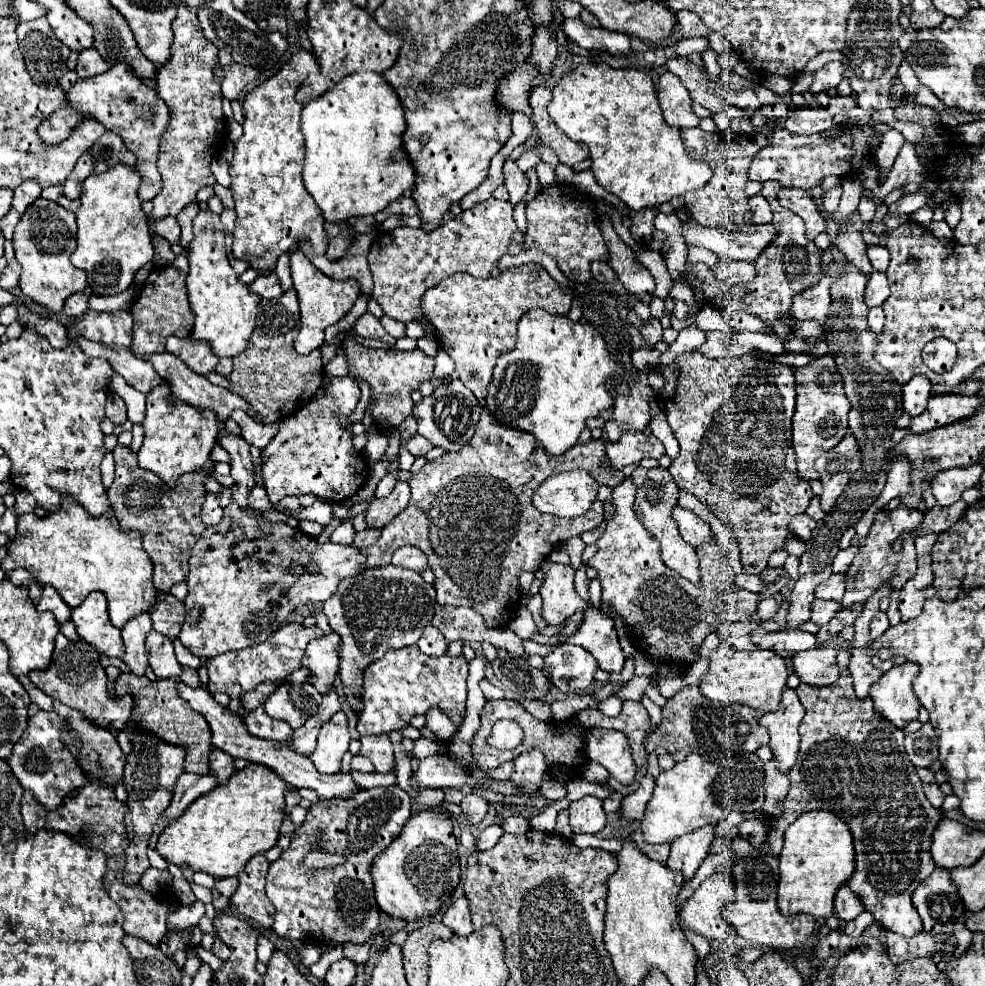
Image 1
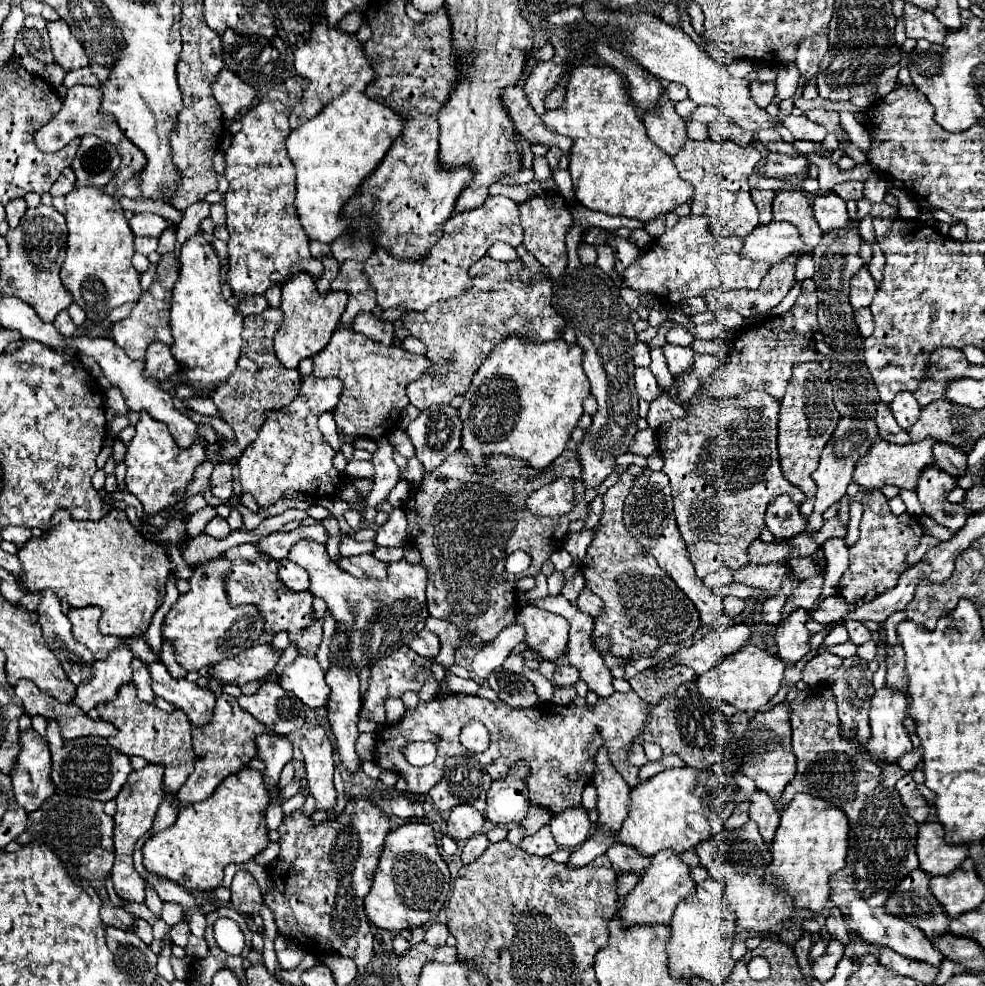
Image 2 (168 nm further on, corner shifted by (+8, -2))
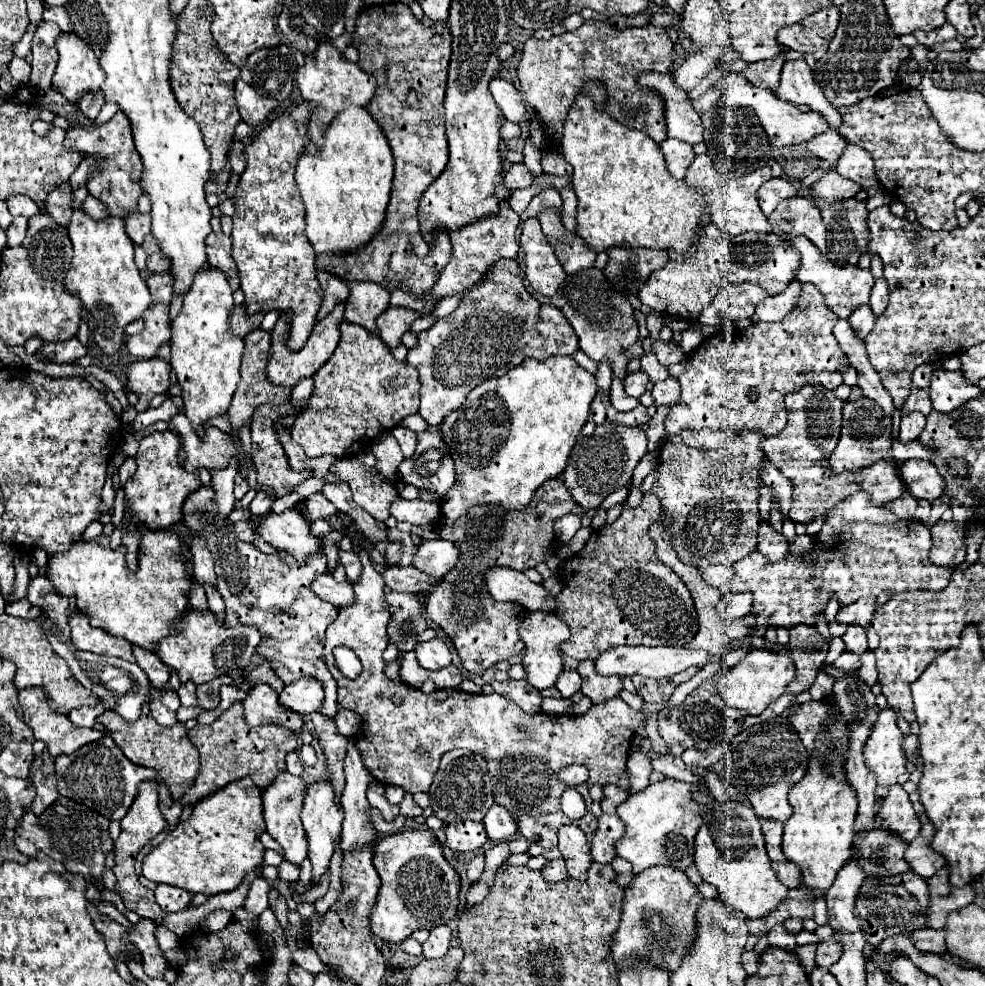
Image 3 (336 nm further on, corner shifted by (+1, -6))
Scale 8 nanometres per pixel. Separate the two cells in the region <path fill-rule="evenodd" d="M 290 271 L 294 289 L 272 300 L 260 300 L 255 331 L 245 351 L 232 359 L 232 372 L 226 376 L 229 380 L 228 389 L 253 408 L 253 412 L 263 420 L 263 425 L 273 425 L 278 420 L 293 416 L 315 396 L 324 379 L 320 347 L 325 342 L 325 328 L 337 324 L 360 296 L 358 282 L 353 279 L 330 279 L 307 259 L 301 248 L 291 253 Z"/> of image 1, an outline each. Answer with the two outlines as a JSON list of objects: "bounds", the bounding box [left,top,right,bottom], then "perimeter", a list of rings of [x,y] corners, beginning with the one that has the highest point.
[{"bounds":[290,248,360,355],"perimeter":[[[301,248],[291,253],[290,271],[300,314],[300,329],[293,346],[296,353],[306,355],[320,349],[325,342],[325,328],[337,324],[354,306],[360,296],[360,287],[353,279],[343,281],[330,279],[307,259]]]},{"bounds":[226,289,324,425],"perimeter":[[[294,289],[272,300],[261,299],[256,328],[247,348],[232,359],[232,372],[226,376],[228,389],[253,408],[253,412],[263,420],[263,425],[273,425],[293,416],[322,386],[324,365],[321,351],[317,349],[306,355],[296,353],[293,343],[299,329],[299,303]]]}]

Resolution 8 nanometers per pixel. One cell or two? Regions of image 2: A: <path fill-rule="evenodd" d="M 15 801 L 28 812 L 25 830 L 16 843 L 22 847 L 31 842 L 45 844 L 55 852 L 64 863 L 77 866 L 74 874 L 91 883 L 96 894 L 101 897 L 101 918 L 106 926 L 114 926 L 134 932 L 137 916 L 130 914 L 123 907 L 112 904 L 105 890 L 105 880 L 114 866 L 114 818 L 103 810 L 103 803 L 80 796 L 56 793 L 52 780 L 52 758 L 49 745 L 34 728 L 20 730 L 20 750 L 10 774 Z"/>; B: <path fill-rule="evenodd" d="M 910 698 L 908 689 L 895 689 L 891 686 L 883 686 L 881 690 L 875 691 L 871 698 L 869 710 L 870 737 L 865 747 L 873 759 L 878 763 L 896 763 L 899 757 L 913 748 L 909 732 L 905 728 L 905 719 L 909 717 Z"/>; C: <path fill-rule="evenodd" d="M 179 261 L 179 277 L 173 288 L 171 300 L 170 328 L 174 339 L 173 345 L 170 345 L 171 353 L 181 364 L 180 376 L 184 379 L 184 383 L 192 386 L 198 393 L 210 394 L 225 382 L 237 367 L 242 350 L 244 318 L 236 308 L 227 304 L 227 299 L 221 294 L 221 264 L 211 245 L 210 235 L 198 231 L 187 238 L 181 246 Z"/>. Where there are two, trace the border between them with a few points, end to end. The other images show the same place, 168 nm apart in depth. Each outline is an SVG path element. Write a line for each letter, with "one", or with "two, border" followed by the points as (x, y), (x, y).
A: two, border (56, 793), (42, 803), (28, 813)
B: one
C: one

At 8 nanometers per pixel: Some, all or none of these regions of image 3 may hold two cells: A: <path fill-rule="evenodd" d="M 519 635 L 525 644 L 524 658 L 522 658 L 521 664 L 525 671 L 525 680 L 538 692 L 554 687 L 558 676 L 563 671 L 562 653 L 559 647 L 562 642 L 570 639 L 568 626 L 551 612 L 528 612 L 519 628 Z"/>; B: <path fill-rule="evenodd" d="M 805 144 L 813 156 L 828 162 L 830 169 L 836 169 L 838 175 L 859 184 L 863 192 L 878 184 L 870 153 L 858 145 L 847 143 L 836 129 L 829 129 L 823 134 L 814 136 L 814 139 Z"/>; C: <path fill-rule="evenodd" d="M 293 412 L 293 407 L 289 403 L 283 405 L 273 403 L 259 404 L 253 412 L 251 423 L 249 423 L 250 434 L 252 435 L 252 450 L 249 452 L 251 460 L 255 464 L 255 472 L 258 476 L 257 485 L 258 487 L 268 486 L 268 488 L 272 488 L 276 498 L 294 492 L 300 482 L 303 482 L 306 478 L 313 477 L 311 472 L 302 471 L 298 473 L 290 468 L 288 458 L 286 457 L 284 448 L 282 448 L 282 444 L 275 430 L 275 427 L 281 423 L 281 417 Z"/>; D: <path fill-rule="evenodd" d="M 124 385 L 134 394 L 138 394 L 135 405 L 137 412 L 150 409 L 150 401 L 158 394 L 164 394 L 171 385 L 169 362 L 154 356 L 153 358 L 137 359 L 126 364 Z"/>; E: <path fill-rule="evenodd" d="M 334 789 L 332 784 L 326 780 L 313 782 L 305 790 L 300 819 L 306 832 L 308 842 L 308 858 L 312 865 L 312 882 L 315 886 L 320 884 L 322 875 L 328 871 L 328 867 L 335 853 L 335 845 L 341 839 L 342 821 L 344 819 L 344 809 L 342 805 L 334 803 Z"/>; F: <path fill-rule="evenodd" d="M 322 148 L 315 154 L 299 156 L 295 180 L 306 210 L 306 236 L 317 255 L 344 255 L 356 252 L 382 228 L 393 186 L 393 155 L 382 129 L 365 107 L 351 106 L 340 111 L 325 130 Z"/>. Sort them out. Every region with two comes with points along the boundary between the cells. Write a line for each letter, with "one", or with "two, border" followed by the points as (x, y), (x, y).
A: one
B: two, border (847, 143), (838, 157), (835, 165), (836, 168)
C: one
D: one
E: one
F: one

